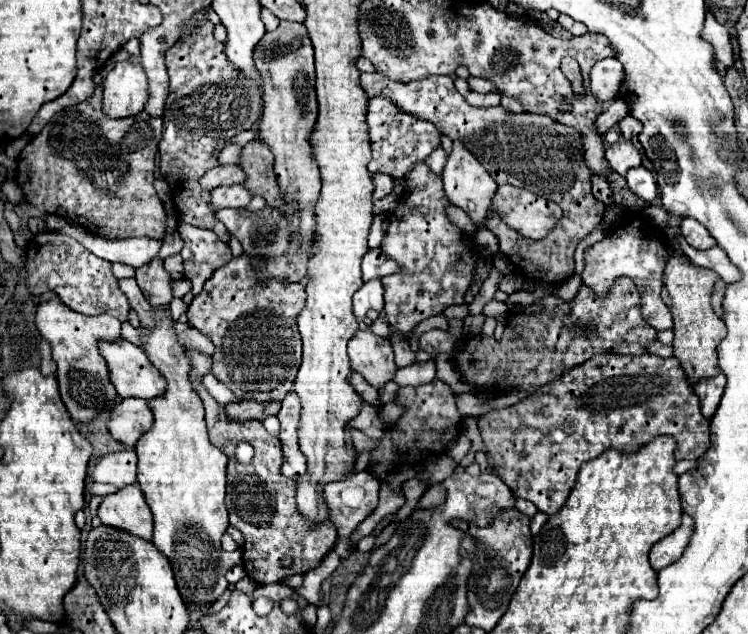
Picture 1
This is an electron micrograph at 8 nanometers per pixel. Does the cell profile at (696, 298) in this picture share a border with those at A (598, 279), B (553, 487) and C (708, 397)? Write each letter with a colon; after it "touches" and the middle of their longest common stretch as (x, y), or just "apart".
A: touches (664, 269)
B: touches (683, 371)
C: touches (706, 377)

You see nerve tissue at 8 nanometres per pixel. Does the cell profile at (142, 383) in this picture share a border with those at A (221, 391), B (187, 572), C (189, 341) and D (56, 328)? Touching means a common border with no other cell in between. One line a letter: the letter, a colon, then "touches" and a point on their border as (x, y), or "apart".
A: apart
B: touches (158, 370)
C: apart
D: touches (106, 365)

